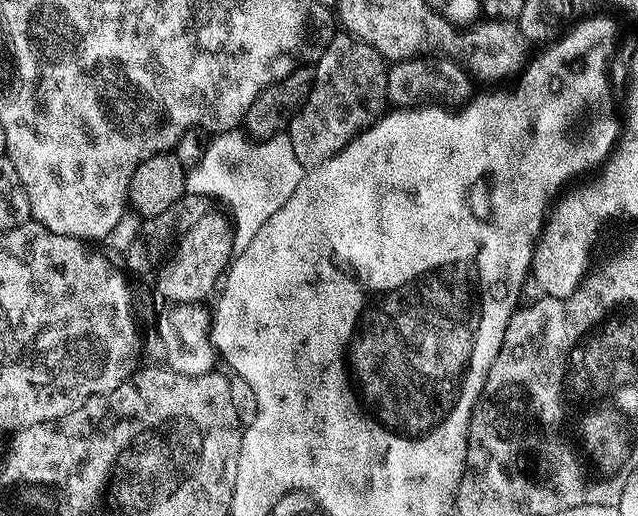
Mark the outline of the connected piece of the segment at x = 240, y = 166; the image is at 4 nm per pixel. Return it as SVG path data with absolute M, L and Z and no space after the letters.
M232 129L216 134L208 142L204 157L188 170L186 192L197 197L220 199L231 209L232 248L241 252L253 241L261 226L285 205L306 172L286 133L256 141L242 130Z

